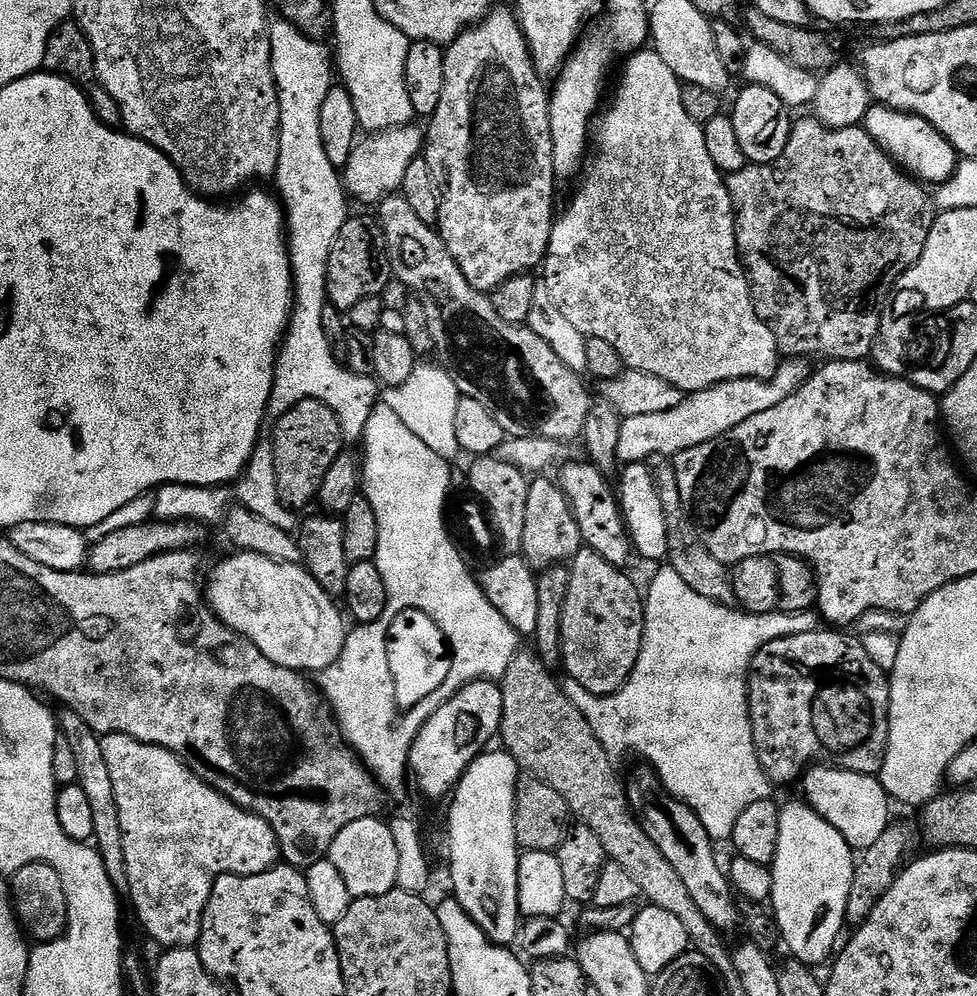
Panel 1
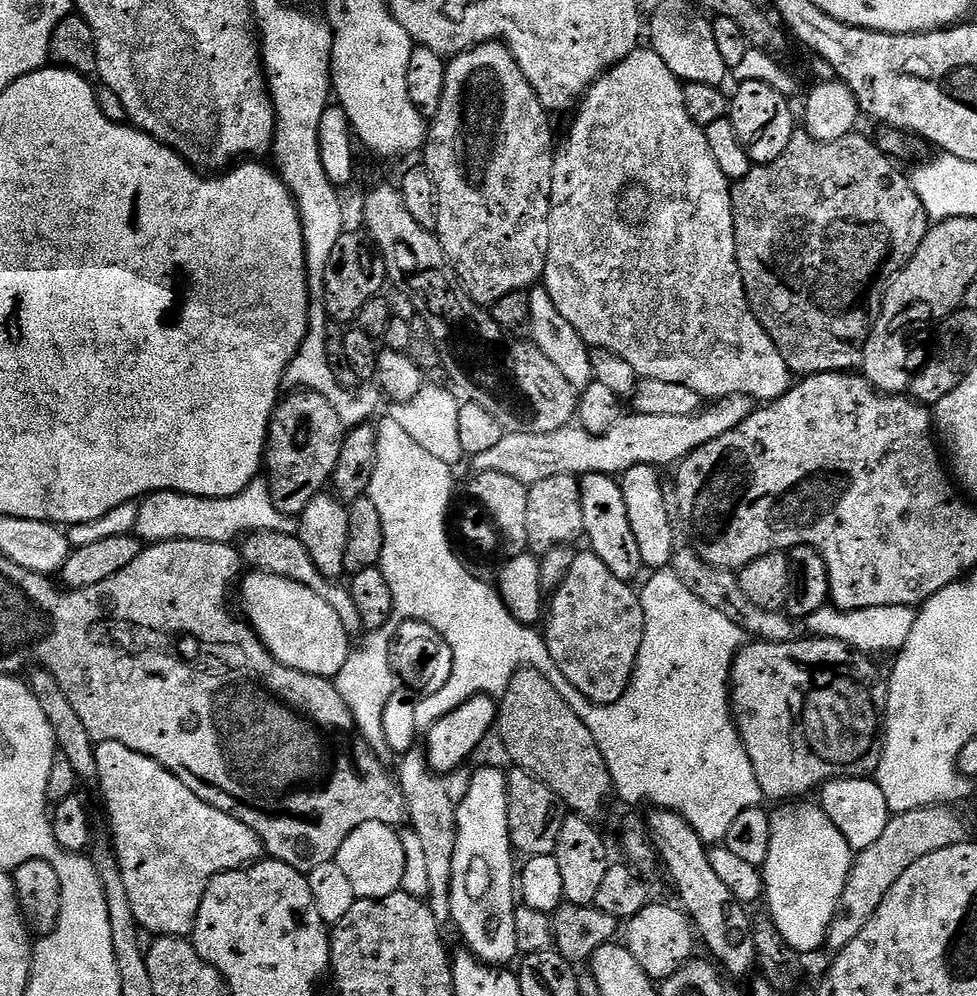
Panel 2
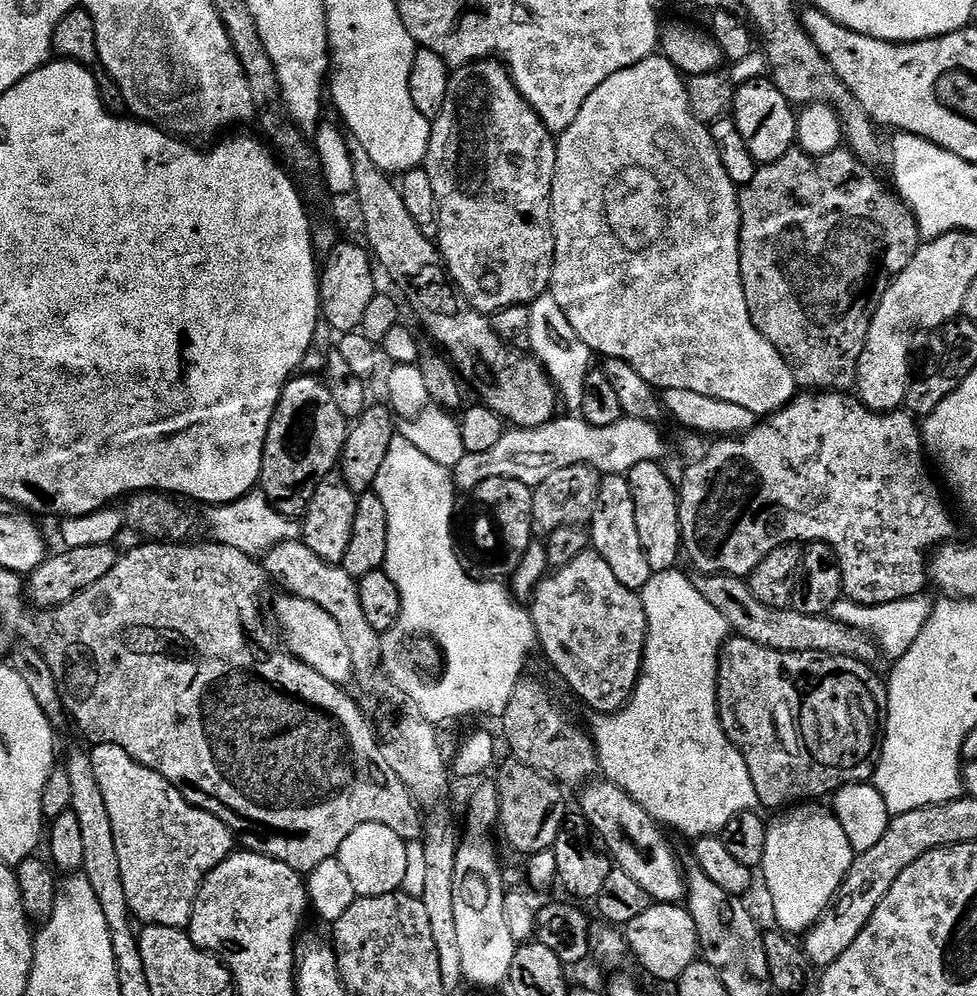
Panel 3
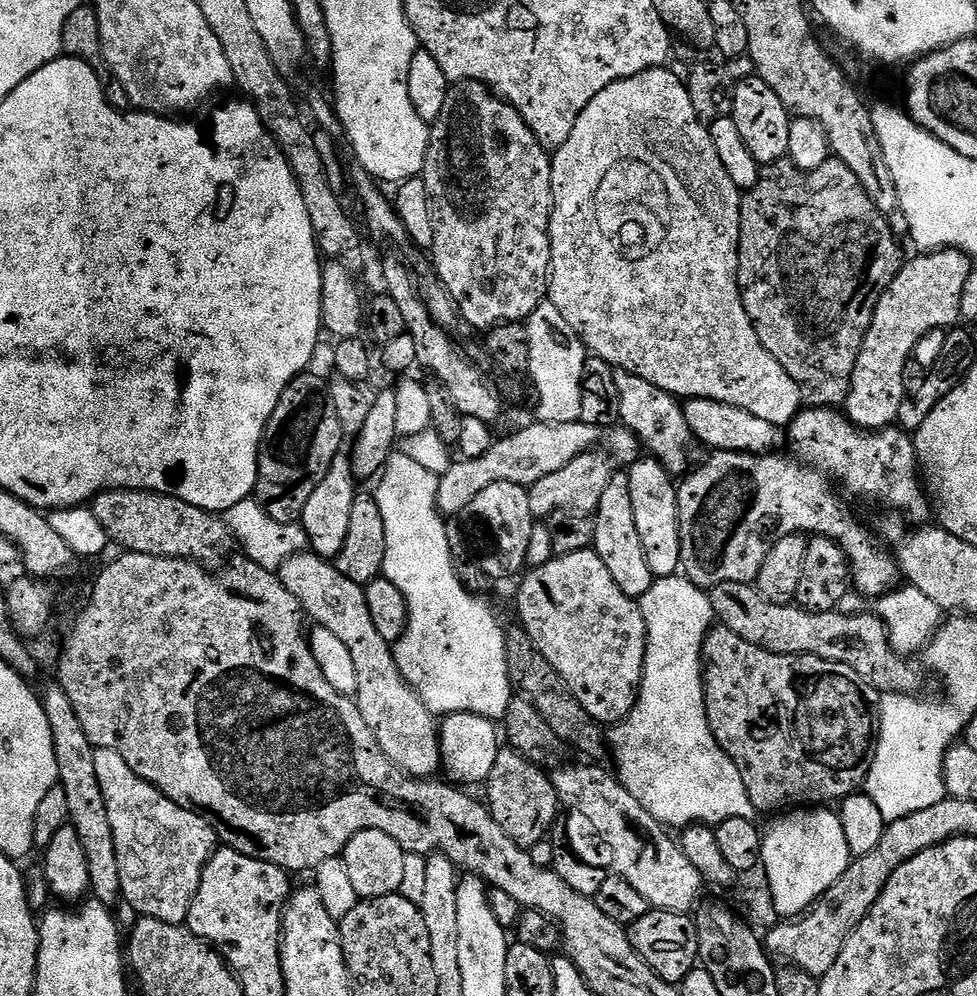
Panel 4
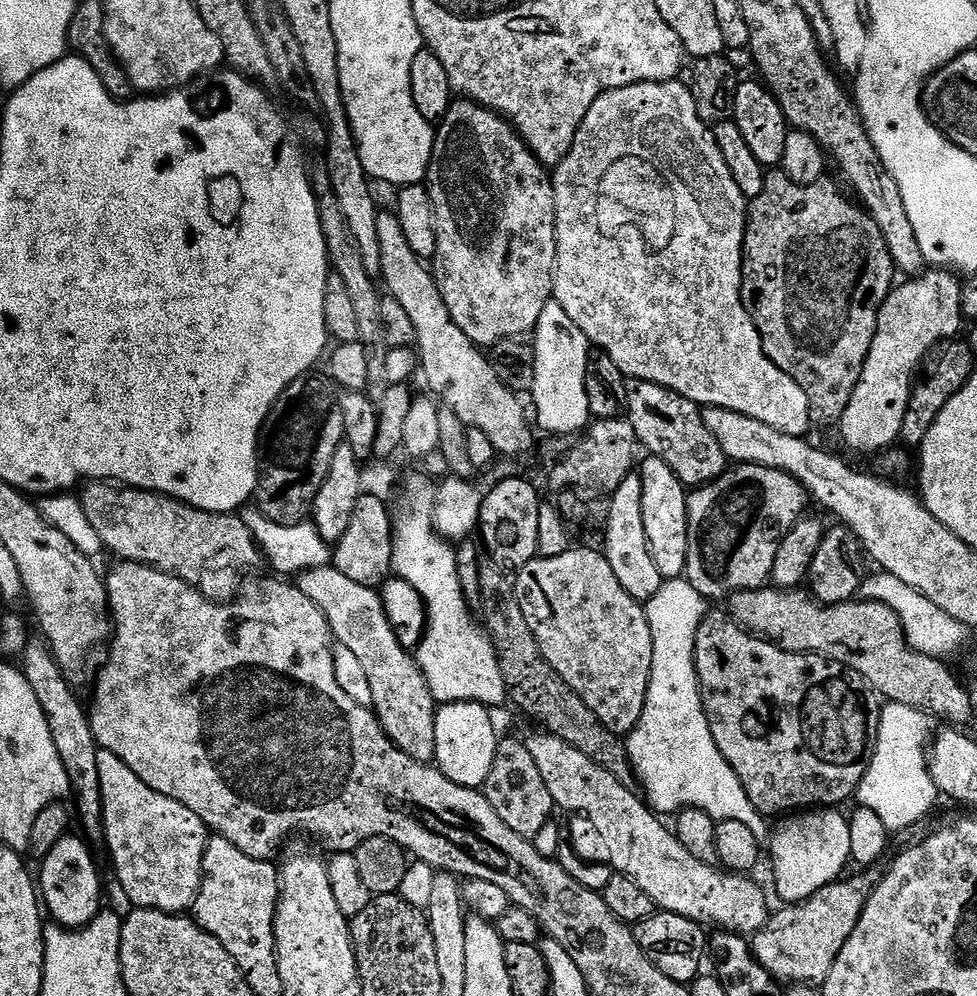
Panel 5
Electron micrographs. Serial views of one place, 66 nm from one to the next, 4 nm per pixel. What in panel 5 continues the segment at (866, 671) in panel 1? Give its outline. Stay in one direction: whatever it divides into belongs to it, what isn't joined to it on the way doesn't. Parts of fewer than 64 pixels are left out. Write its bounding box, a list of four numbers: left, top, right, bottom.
[694,610,881,818]

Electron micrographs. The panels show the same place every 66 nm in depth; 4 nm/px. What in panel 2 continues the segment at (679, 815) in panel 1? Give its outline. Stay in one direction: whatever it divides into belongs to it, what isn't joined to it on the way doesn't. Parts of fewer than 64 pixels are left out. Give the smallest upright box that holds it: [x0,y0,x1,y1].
[646,807,757,978]

